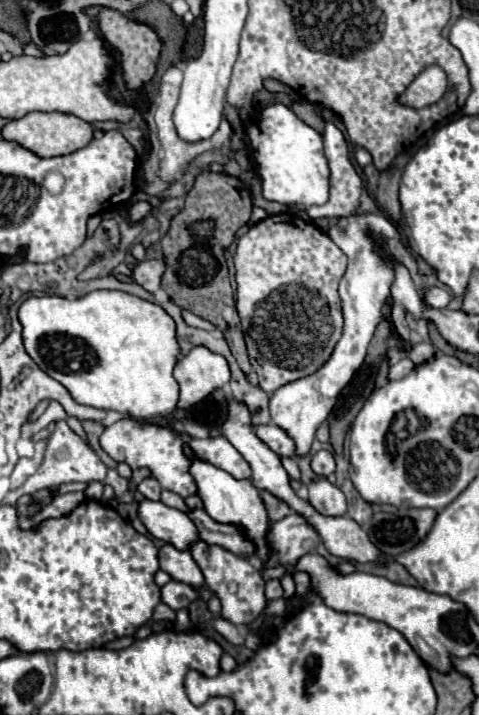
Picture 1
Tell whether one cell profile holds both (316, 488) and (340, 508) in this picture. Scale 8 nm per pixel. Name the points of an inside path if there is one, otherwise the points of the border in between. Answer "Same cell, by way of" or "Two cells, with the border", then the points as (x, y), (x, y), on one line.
Same cell, by way of (329, 502), (335, 510)

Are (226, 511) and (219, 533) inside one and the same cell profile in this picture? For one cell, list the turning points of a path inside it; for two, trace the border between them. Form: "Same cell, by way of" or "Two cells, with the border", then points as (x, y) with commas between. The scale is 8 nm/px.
Two cells, with the border (200, 507), (205, 509), (205, 512), (217, 522), (233, 523), (244, 527), (245, 534), (252, 539), (252, 542)

